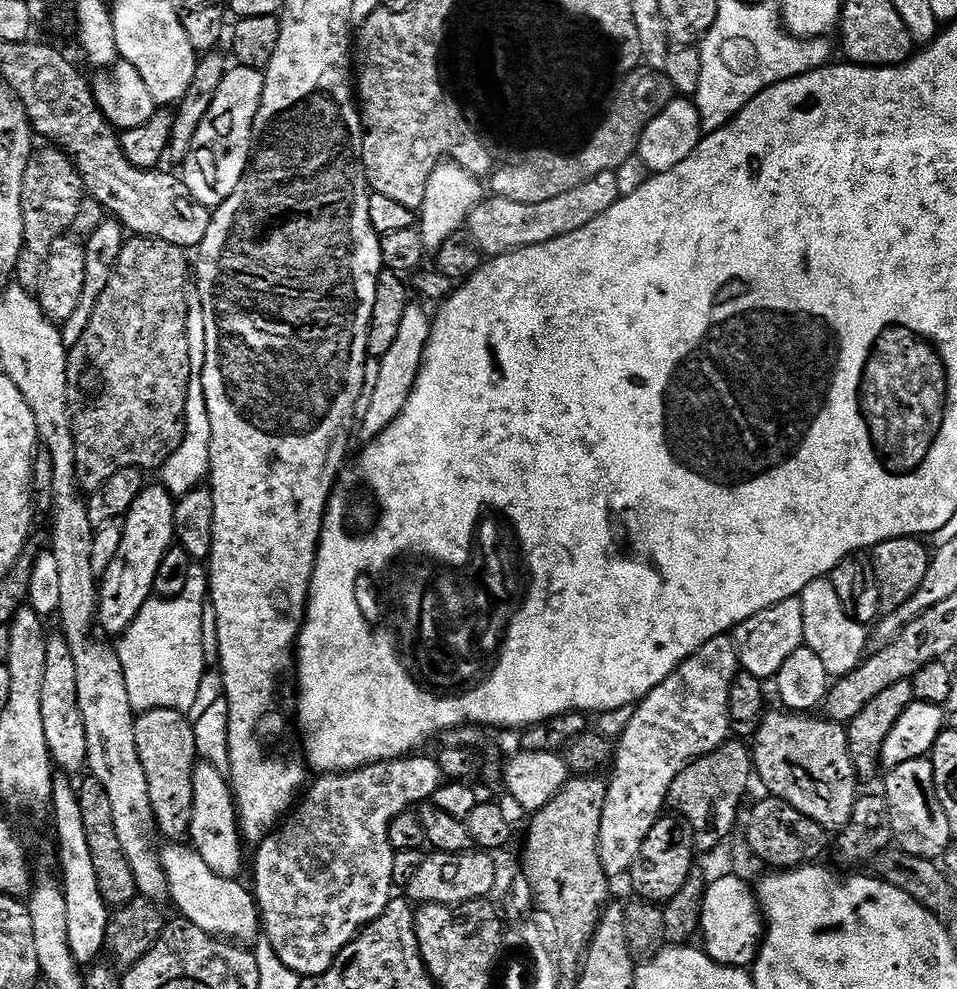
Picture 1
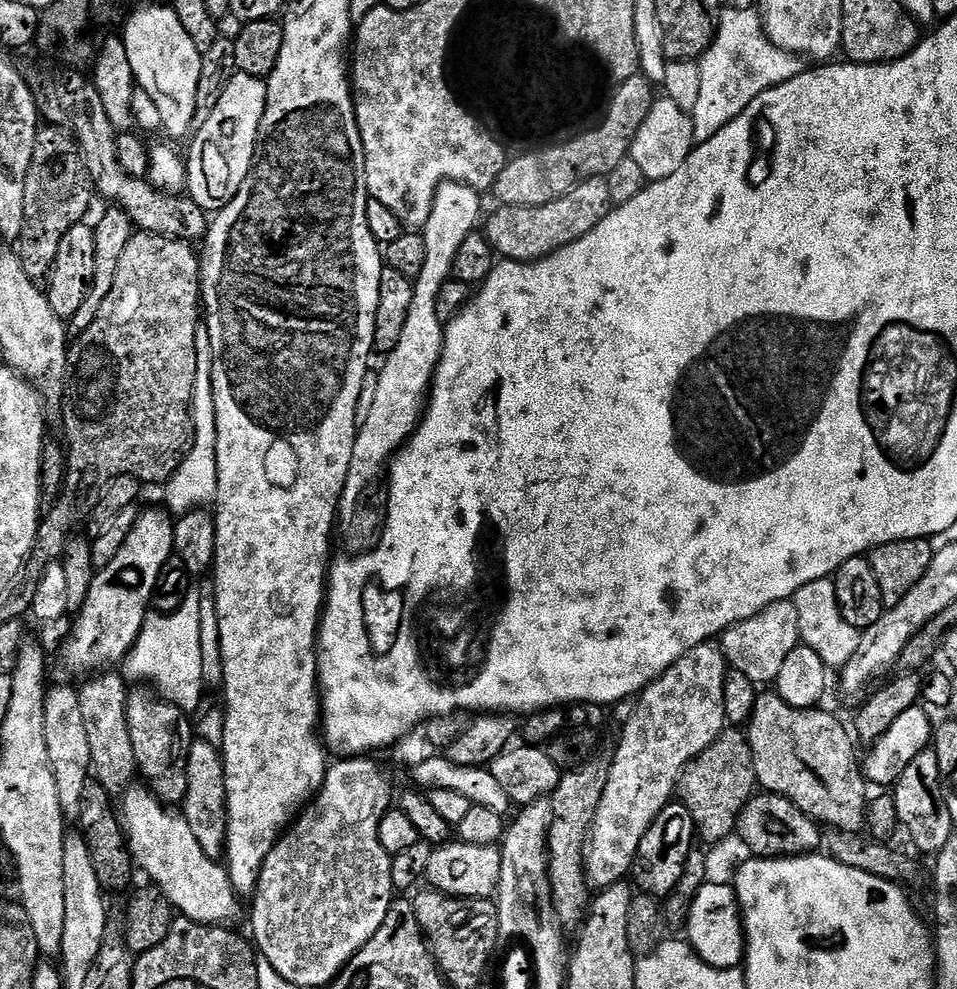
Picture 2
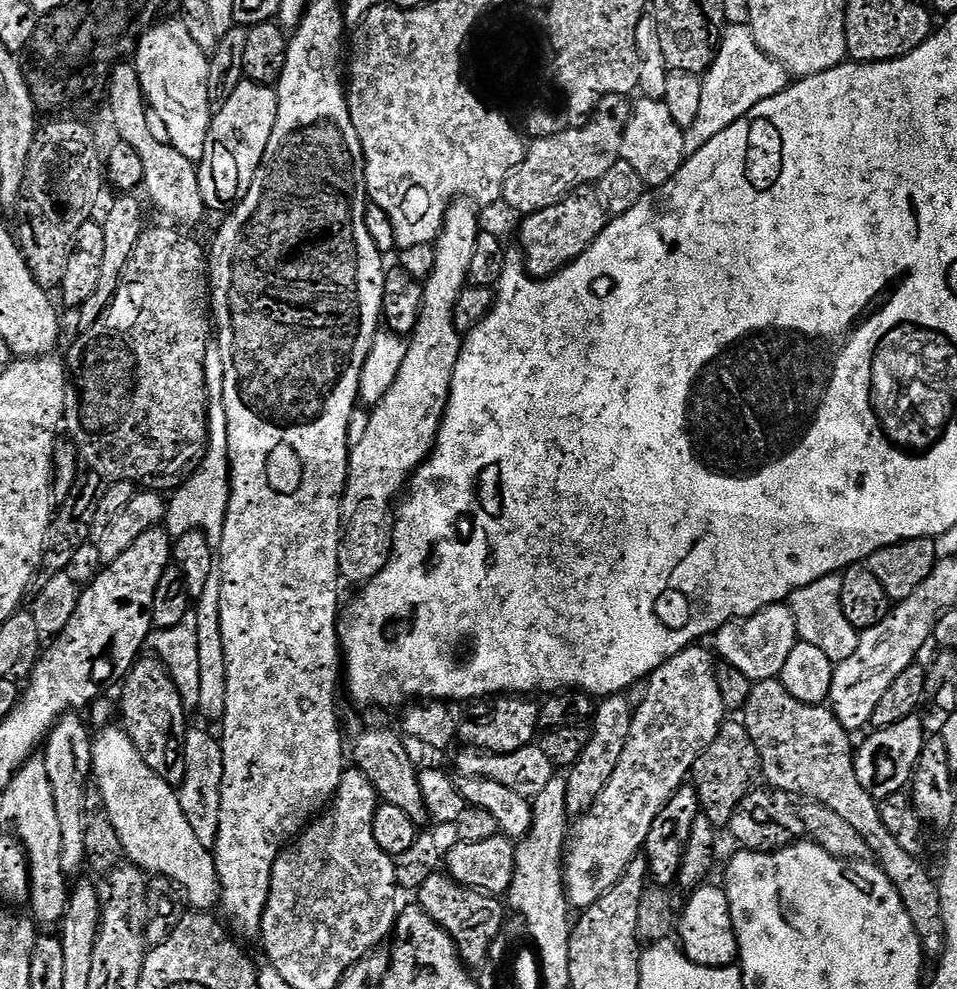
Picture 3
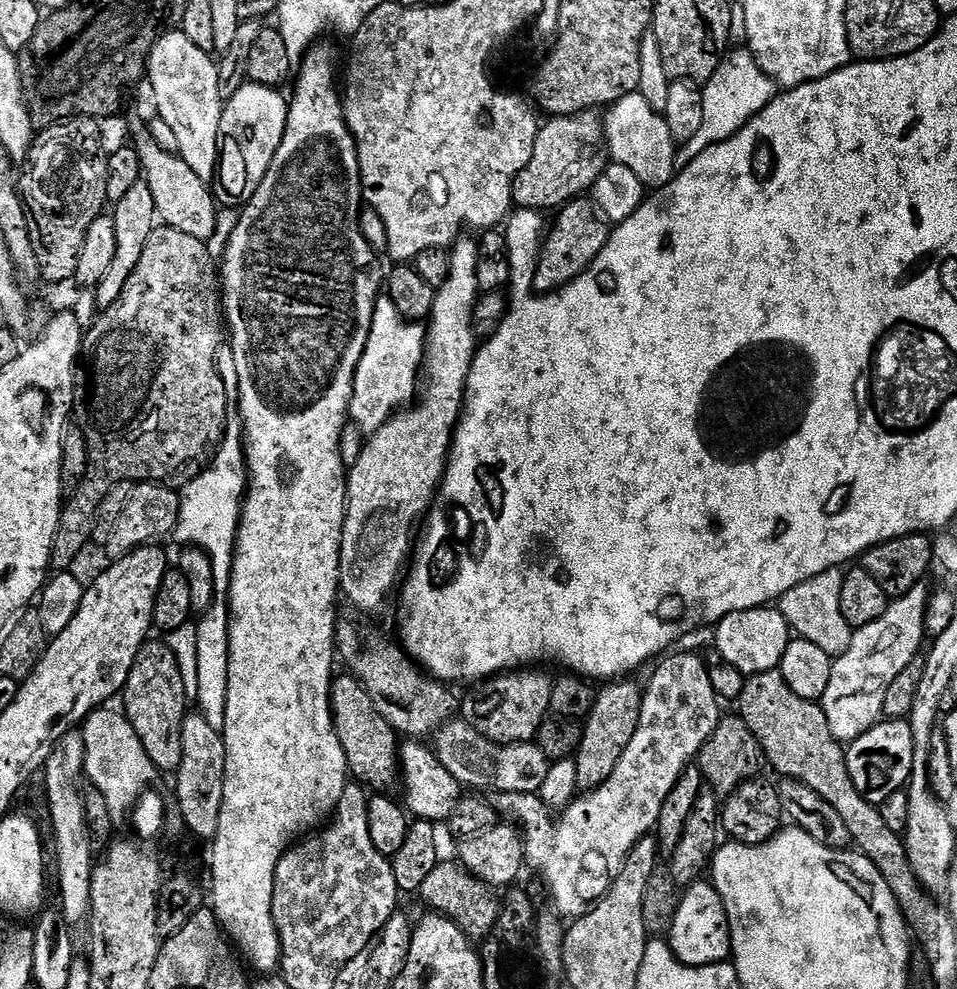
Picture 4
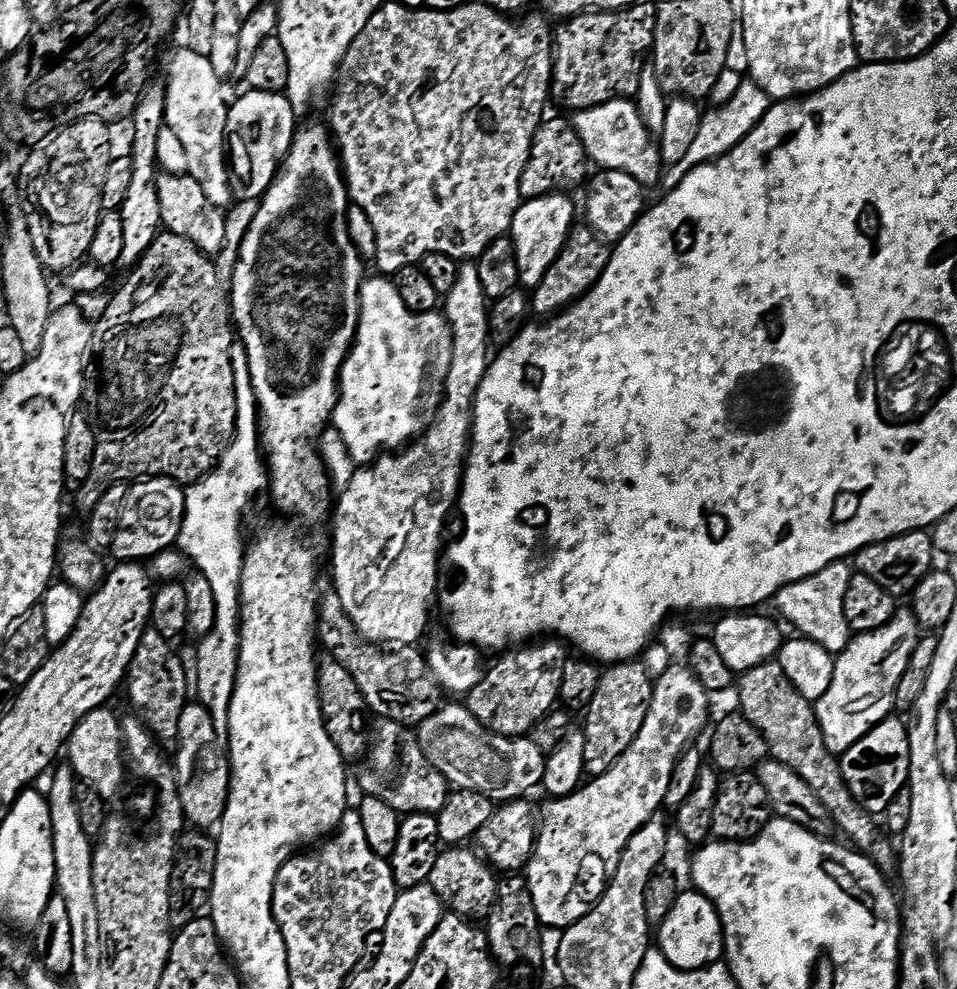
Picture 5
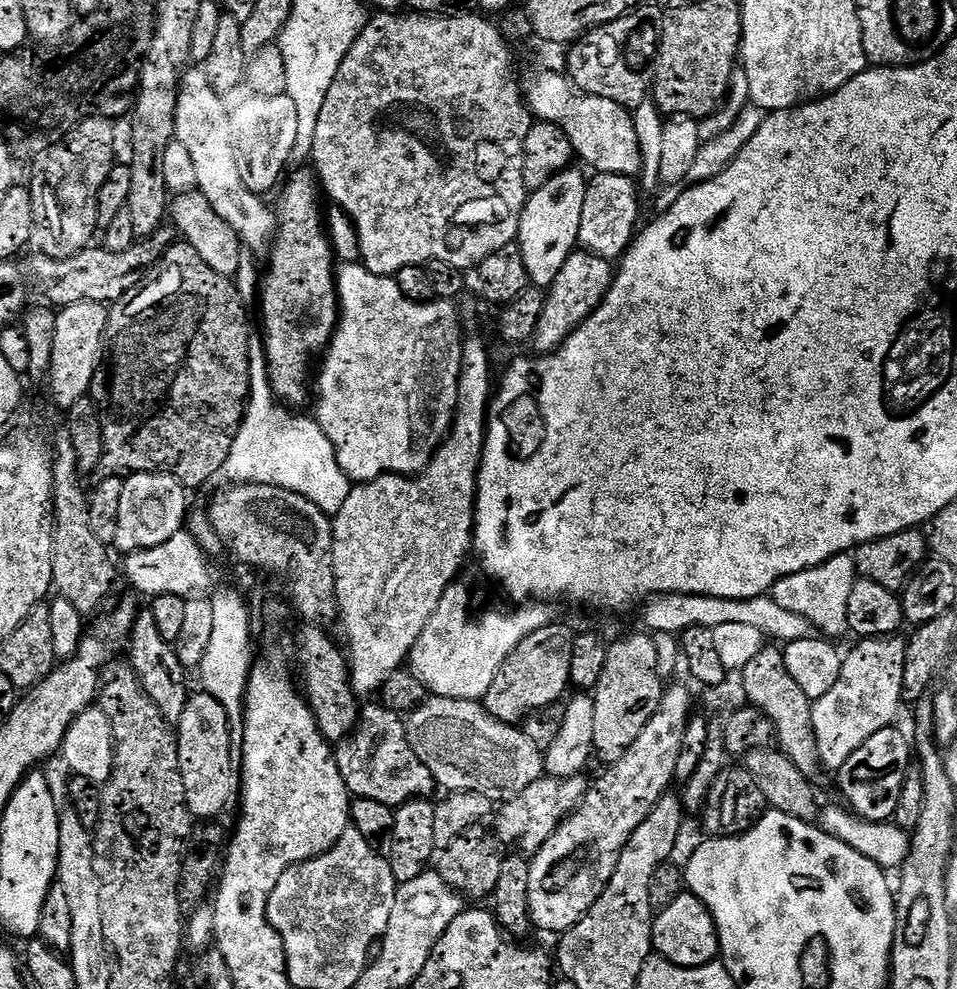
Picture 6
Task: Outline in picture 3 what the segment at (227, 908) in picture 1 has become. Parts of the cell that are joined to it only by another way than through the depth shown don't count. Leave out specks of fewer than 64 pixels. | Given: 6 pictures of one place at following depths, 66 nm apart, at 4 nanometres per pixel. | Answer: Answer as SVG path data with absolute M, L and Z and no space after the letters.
M104 726L95 733L92 776L106 802L106 814L114 830L118 830L125 857L145 874L164 876L172 881L193 909L215 909L220 899L215 855L198 842L190 822L186 822L179 791L142 762L142 754L138 754L123 727Z

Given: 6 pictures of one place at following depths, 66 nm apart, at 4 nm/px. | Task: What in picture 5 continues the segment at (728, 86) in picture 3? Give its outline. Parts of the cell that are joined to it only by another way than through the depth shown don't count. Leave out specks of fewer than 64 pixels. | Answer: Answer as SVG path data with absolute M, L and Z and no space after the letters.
M745 82L729 98L728 104L714 109L713 112L705 111L700 122L698 138L694 138L694 143L682 162L671 165L663 173L663 187L666 186L665 189L668 190L677 188L687 172L703 164L709 164L711 160L716 160L719 156L725 156L730 150L734 150L734 146L738 146L738 142L742 142L742 138L746 138L746 134L750 134L750 130L754 130L754 126L760 124L760 119L767 114L769 107L770 101L764 91L757 84Z

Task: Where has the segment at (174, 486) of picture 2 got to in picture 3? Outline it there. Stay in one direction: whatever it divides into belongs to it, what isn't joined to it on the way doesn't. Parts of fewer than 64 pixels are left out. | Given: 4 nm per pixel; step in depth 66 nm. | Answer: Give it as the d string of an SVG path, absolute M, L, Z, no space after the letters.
M212 402L208 405L208 447L204 449L204 454L191 475L171 493L167 501L166 531L173 538L187 532L206 532L209 537L219 537L226 522L229 502L230 462L228 461L226 410L223 403Z

